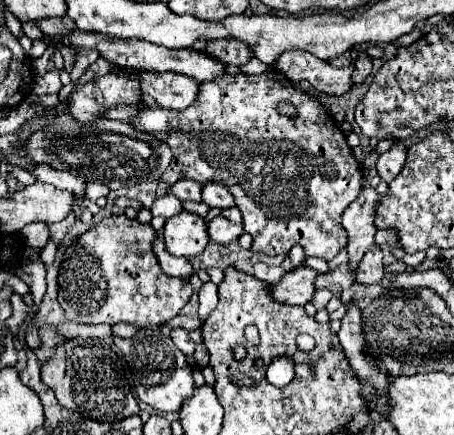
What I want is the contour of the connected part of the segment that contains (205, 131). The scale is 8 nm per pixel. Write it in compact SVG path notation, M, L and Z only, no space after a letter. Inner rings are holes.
M269 69L261 75L229 75L201 83L197 99L185 111L169 111L159 105L139 105L137 117L129 121L137 131L149 133L167 143L173 151L169 169L161 181L173 185L179 179L193 179L205 185L207 181L223 183L235 197L243 215L245 233L253 237L251 251L265 255L287 255L291 247L301 245L307 257L321 257L331 261L345 245L347 233L341 225L341 215L347 205L357 199L363 187L363 167L357 163L351 147L339 125L329 117L323 105L309 99L305 91L297 89L283 73ZM277 101L293 101L299 115L293 119L281 117L275 107Z

